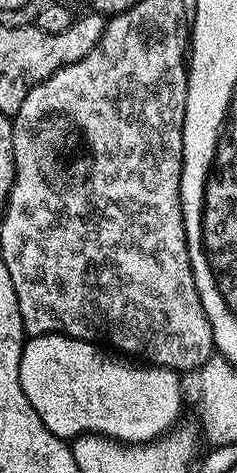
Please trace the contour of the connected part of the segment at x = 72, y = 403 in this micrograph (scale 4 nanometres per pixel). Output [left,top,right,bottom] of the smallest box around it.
[20,335,181,442]

